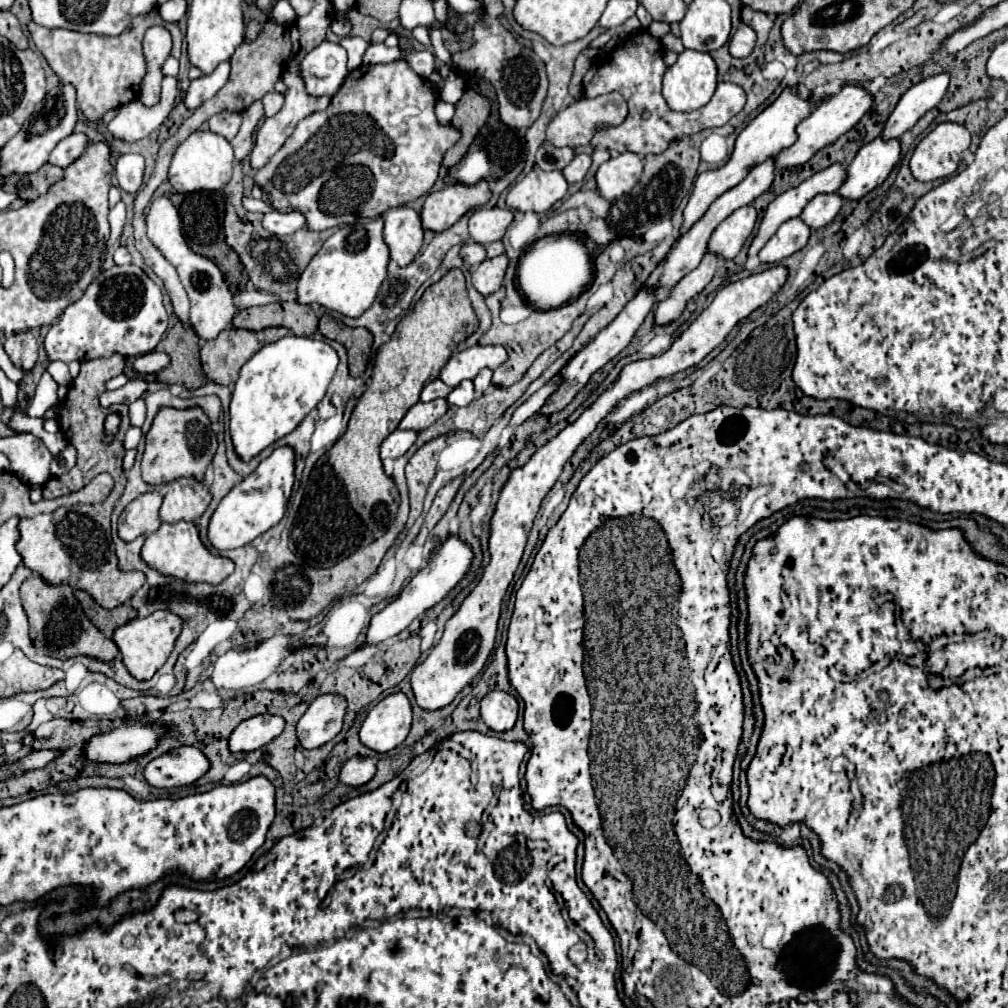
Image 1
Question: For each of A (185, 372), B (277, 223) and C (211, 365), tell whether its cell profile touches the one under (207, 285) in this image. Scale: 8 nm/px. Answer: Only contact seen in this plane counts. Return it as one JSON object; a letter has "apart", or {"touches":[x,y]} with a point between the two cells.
{"A":{"touches":[194,330]},"B":"apart","C":{"touches":[219,333]}}

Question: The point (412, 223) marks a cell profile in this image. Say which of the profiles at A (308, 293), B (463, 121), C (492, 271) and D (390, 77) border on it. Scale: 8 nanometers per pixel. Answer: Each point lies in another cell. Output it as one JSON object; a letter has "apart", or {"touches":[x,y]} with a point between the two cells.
{"A":{"touches":[384,239]},"B":"apart","C":"apart","D":{"touches":[392,207]}}

